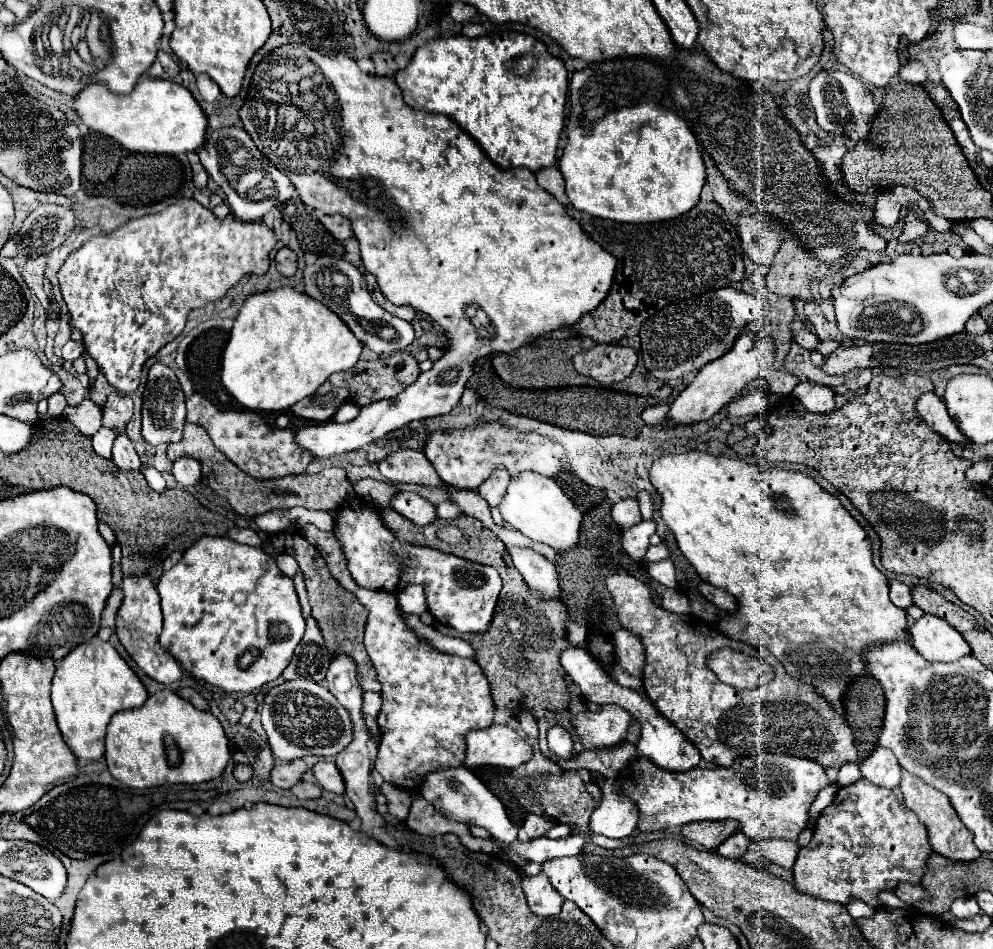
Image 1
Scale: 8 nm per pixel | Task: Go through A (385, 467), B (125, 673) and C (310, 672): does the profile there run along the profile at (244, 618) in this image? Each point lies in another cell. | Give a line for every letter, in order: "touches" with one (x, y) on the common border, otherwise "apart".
A: apart
B: apart
C: touches (296, 646)

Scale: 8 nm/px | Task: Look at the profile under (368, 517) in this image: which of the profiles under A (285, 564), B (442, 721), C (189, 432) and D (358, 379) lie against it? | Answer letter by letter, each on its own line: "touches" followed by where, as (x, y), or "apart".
A: apart
B: touches (350, 574)
C: touches (344, 500)
D: apart

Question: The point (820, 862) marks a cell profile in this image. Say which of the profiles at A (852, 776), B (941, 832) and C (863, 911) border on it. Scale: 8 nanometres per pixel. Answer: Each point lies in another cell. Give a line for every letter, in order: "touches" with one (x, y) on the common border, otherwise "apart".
A: touches (851, 783)
B: touches (921, 822)
C: touches (863, 902)

